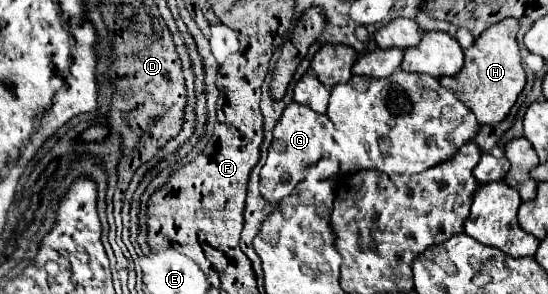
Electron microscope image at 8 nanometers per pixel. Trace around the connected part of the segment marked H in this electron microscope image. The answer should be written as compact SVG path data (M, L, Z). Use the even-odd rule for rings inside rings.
M505 18L491 28L487 28L473 46L465 48L465 66L453 78L441 78L439 82L457 94L457 98L477 116L479 124L497 124L501 122L511 106L517 102L517 96L525 88L525 72L521 66L521 56L517 48L517 30L519 22L515 18Z

